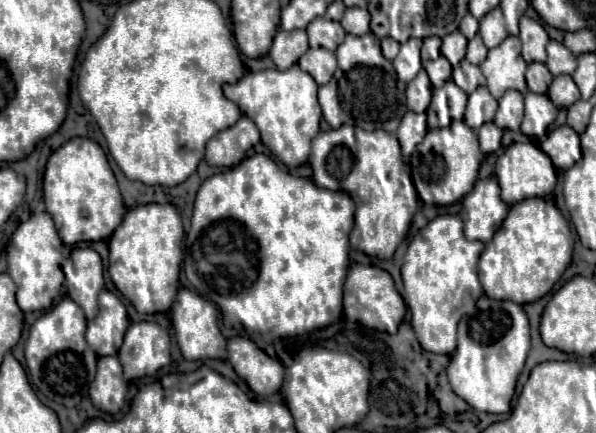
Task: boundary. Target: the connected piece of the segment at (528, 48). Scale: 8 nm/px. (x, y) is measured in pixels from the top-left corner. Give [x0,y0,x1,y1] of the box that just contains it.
[520,16,548,64]

